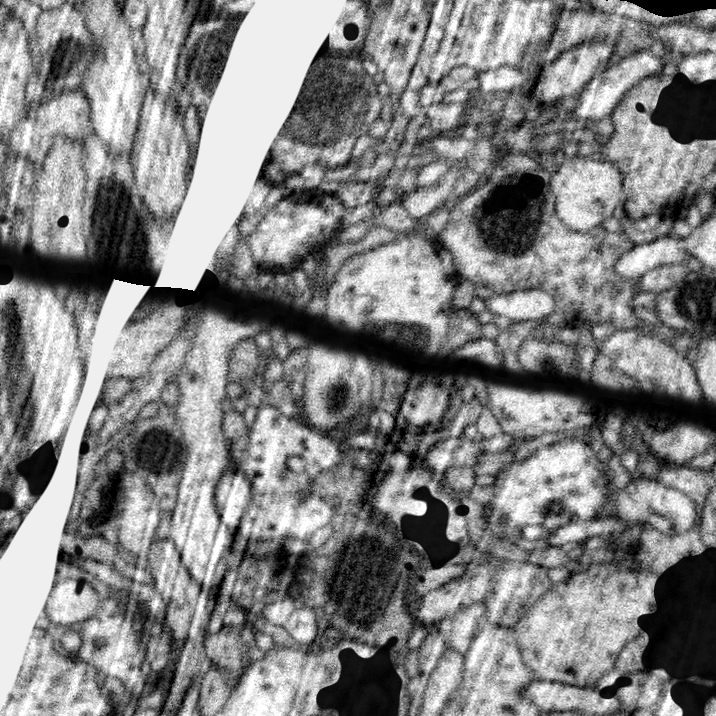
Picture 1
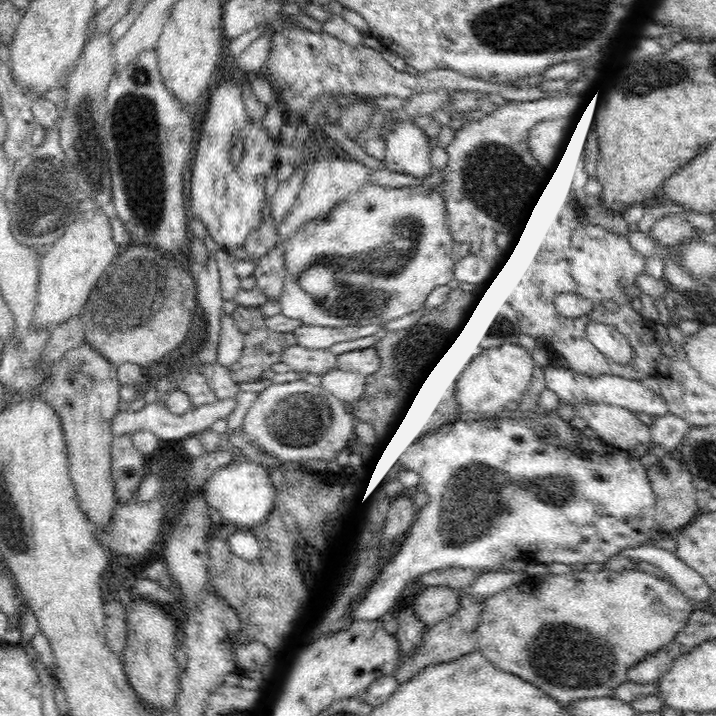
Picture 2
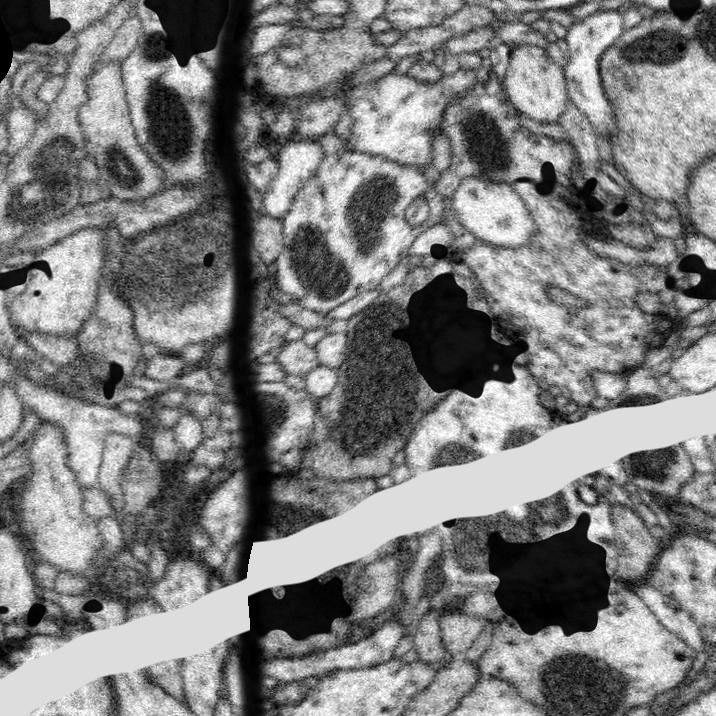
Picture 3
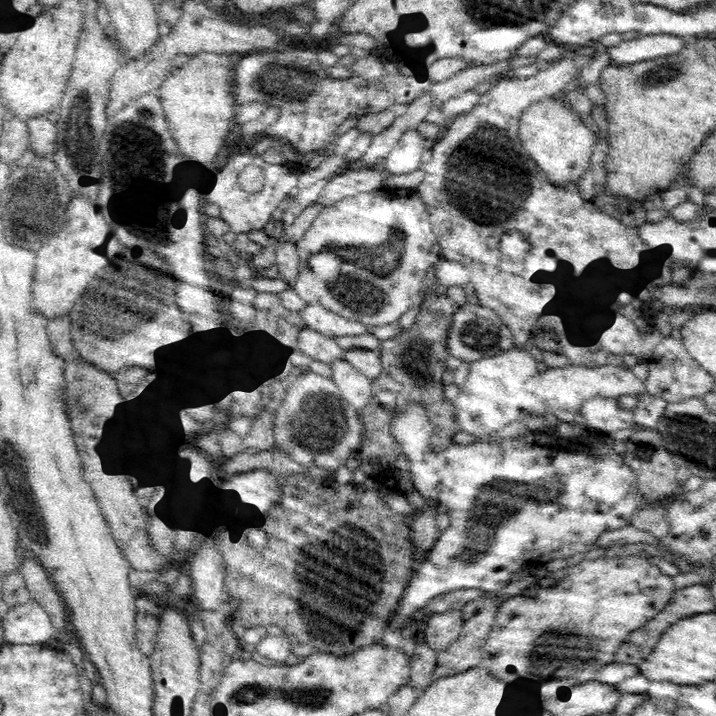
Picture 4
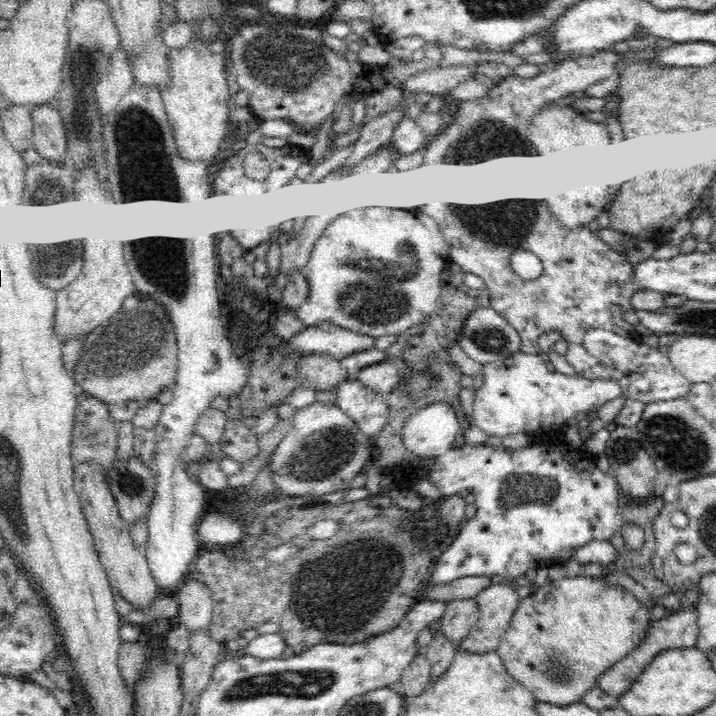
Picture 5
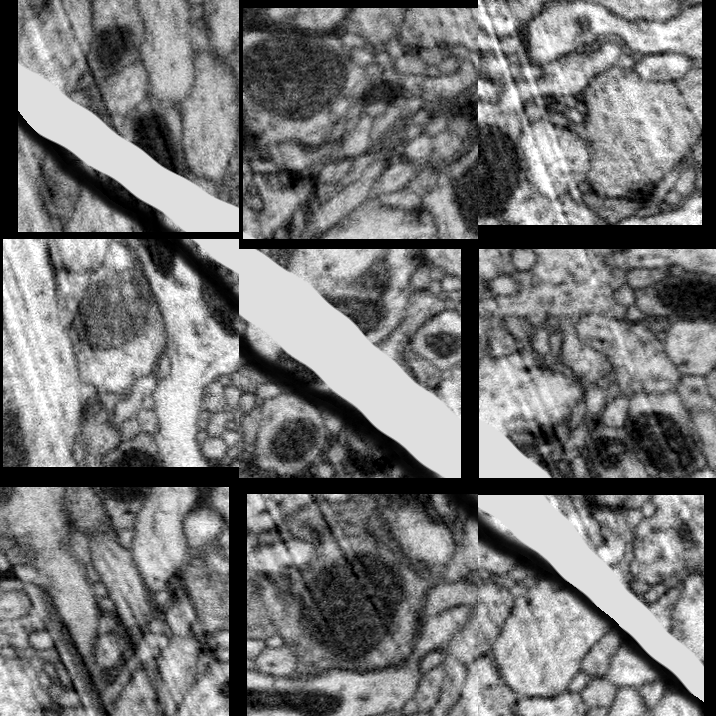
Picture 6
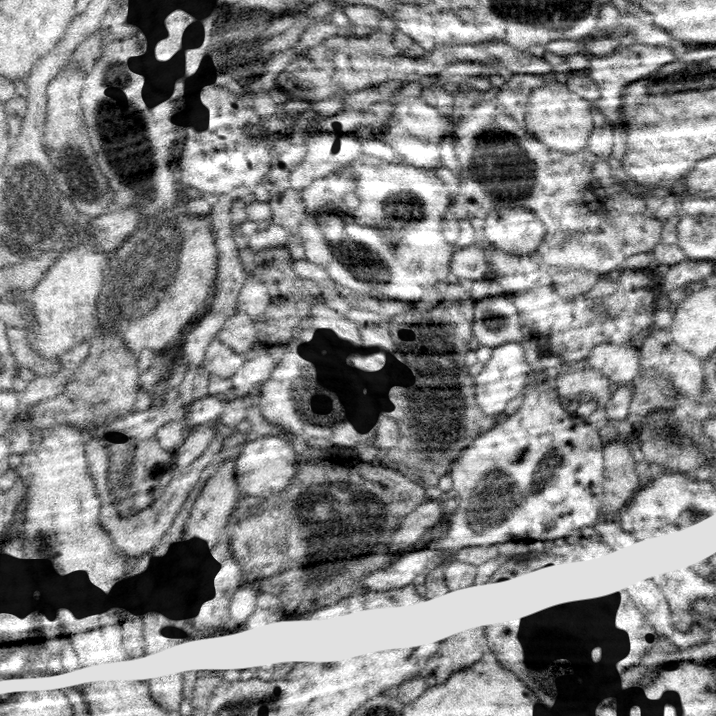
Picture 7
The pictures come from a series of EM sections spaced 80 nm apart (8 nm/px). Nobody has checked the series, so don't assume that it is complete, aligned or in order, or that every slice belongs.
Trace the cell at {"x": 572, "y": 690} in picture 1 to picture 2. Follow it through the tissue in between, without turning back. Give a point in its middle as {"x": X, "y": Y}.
{"x": 600, "y": 713}

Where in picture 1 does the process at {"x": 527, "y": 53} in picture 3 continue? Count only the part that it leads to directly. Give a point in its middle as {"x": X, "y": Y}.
{"x": 587, "y": 191}

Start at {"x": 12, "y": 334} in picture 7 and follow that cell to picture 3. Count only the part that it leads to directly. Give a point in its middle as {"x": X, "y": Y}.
{"x": 62, "y": 350}

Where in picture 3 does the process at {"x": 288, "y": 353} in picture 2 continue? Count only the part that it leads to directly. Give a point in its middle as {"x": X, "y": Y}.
{"x": 297, "y": 360}

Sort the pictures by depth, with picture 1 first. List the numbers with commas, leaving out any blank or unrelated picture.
1, 6, 5, 4, 2, 7, 3

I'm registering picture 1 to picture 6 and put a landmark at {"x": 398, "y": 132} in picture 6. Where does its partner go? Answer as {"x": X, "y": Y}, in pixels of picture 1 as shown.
{"x": 411, "y": 163}

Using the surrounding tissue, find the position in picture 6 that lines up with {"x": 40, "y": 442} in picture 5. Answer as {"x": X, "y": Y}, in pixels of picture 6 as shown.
{"x": 47, "y": 437}

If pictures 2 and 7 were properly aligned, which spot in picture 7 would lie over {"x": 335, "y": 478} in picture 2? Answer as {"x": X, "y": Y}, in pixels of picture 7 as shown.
{"x": 351, "y": 458}

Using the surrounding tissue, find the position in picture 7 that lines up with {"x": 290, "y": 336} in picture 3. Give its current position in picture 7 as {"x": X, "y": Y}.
{"x": 329, "y": 308}

